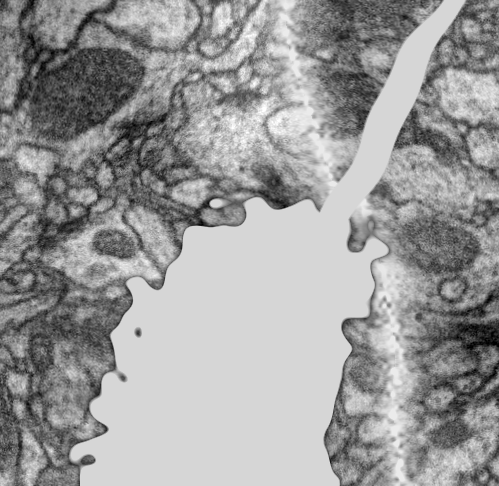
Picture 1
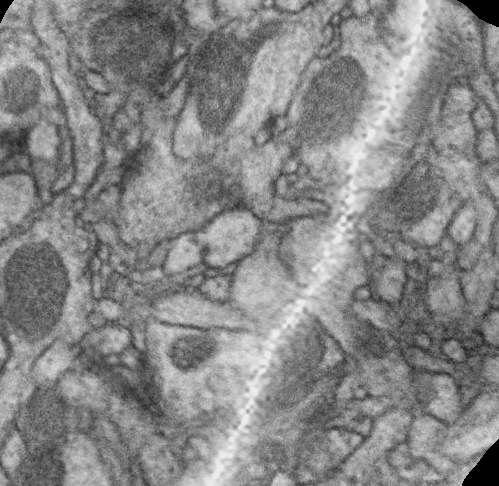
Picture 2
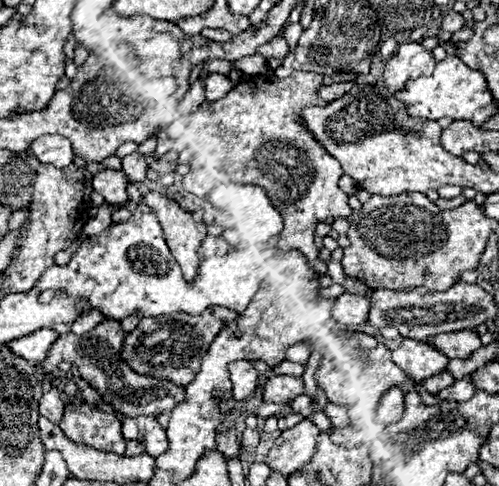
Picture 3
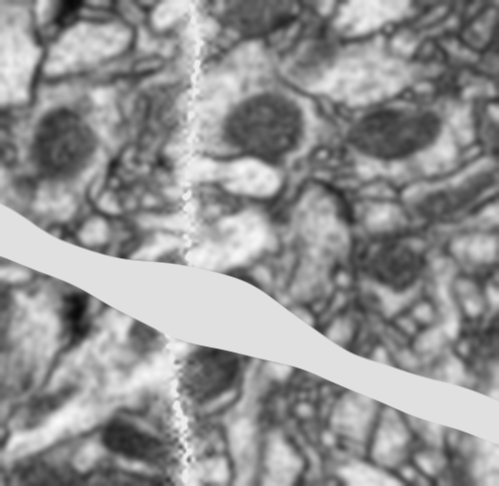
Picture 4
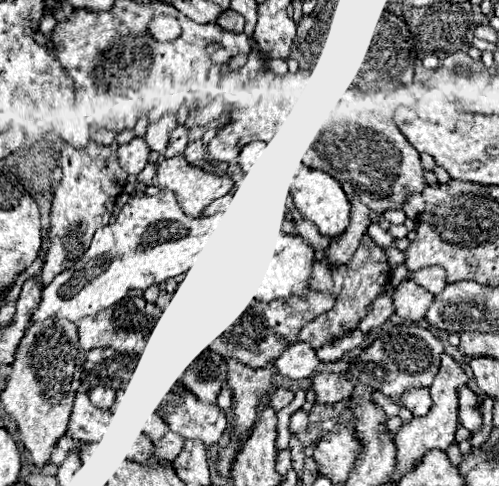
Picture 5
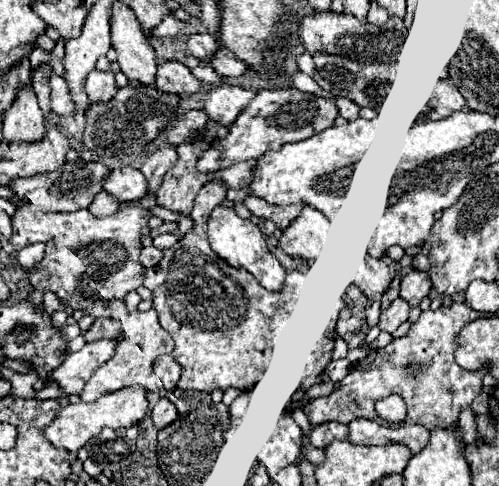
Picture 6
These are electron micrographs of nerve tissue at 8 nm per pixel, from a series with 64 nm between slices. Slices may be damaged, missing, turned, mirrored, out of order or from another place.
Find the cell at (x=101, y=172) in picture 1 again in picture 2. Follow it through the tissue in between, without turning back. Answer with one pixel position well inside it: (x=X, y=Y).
(x=106, y=307)

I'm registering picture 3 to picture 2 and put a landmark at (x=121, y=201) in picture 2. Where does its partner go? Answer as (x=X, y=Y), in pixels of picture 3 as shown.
(x=227, y=95)

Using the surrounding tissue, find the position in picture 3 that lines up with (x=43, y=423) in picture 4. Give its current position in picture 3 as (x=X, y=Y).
(x=24, y=312)

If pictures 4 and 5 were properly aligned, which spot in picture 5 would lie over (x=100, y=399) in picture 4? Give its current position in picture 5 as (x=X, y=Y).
(x=119, y=277)

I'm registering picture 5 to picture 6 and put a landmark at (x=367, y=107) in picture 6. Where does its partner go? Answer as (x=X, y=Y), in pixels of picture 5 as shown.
(x=135, y=301)

